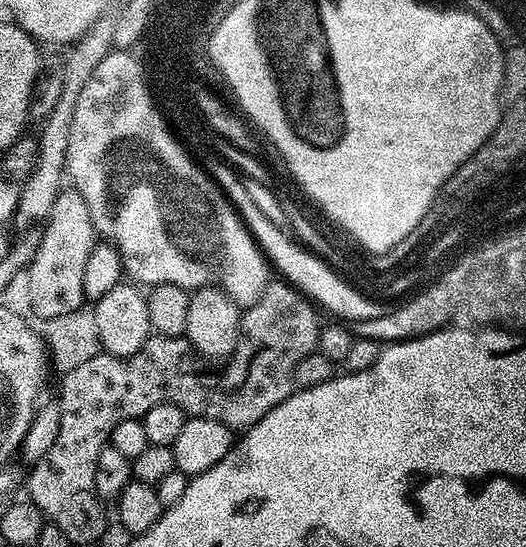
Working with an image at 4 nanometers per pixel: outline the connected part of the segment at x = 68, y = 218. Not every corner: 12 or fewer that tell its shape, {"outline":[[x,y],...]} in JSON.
{"outline":[[60,191],[25,269],[30,315],[84,307],[97,242],[89,206]]}

